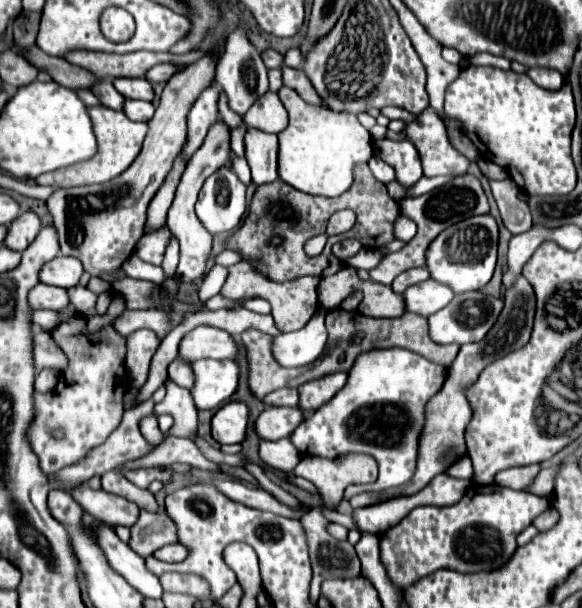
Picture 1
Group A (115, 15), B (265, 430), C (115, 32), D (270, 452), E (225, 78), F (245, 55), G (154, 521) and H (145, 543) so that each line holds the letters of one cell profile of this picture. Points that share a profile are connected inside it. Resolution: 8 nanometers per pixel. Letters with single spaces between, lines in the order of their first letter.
A C
B
D
E F
G H

